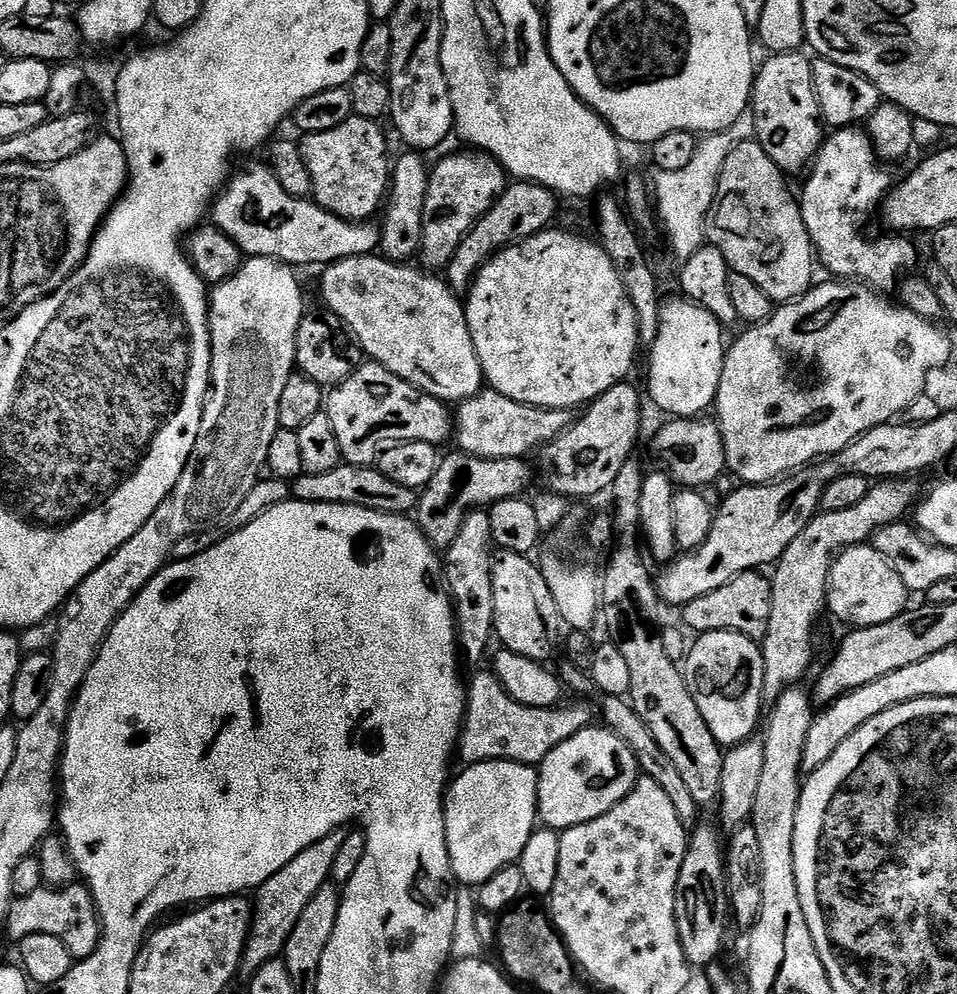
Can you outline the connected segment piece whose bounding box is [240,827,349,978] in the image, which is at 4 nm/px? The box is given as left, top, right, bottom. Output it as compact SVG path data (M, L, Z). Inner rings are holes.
M342 827L337 832L326 834L314 846L306 846L302 854L290 858L278 874L266 878L266 882L255 889L254 903L252 904L252 925L248 931L248 941L244 947L244 956L240 960L240 972L245 977L251 978L266 962L279 960L284 955L284 947L290 938L290 930L298 922L302 910L306 910L310 898L318 894L322 885L329 883L332 871L334 870L334 858L340 853L342 842L346 842L349 829Z

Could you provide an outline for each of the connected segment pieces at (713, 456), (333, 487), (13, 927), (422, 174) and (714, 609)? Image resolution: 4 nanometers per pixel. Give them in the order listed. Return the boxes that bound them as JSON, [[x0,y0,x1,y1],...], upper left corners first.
[[652,418,726,490],[290,462,418,516],[6,882,100,961],[379,150,429,265],[683,571,772,641]]

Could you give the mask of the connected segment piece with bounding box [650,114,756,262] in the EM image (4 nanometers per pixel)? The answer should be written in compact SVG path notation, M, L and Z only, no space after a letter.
M751 114L739 116L720 132L707 133L697 143L693 160L683 170L657 171L656 177L651 178L650 192L654 197L655 215L662 232L664 228L668 248L677 256L677 261L689 260L699 248L705 247L708 213L712 211L722 166L726 166L726 158L730 158L730 150L734 150L734 146L755 138L754 118Z

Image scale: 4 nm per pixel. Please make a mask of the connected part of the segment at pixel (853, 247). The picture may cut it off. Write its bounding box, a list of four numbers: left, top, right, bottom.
[798,126,916,294]

